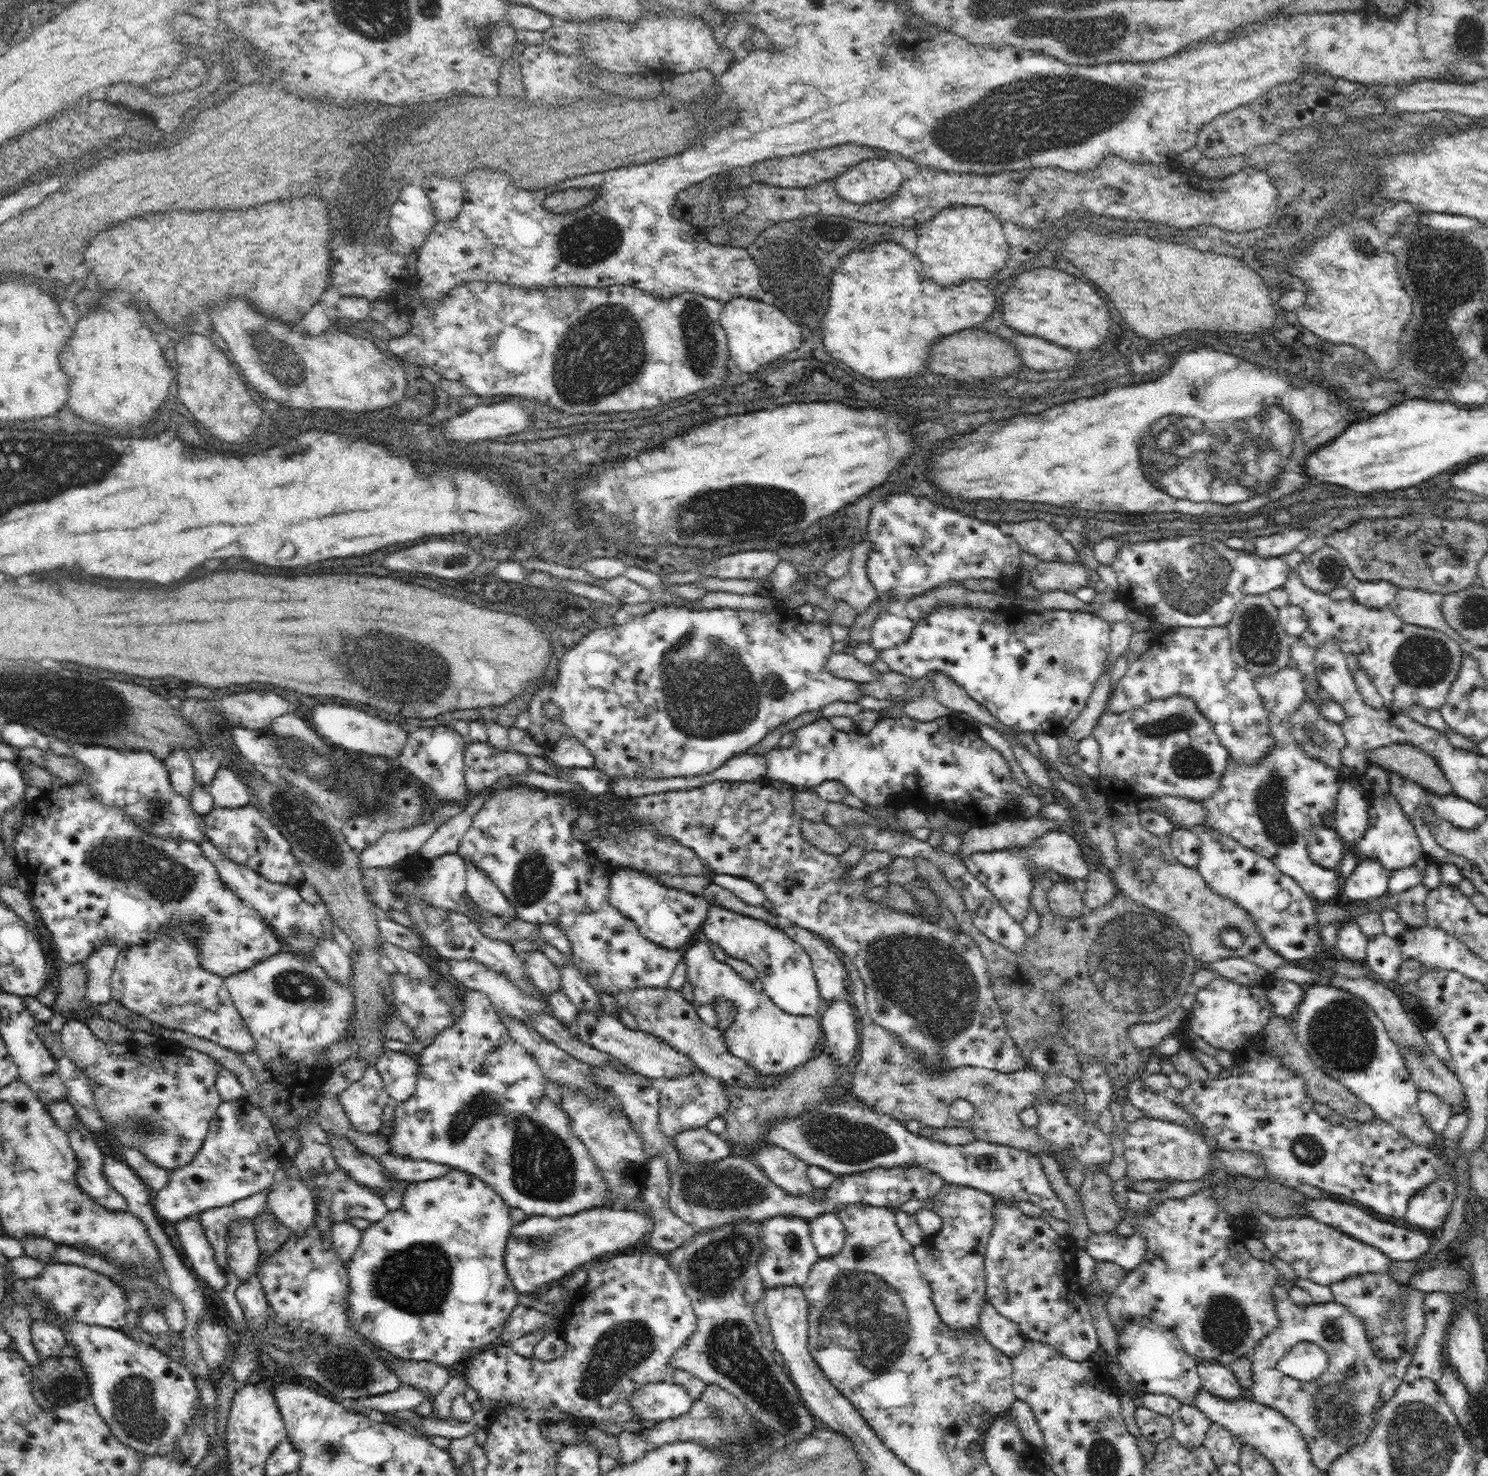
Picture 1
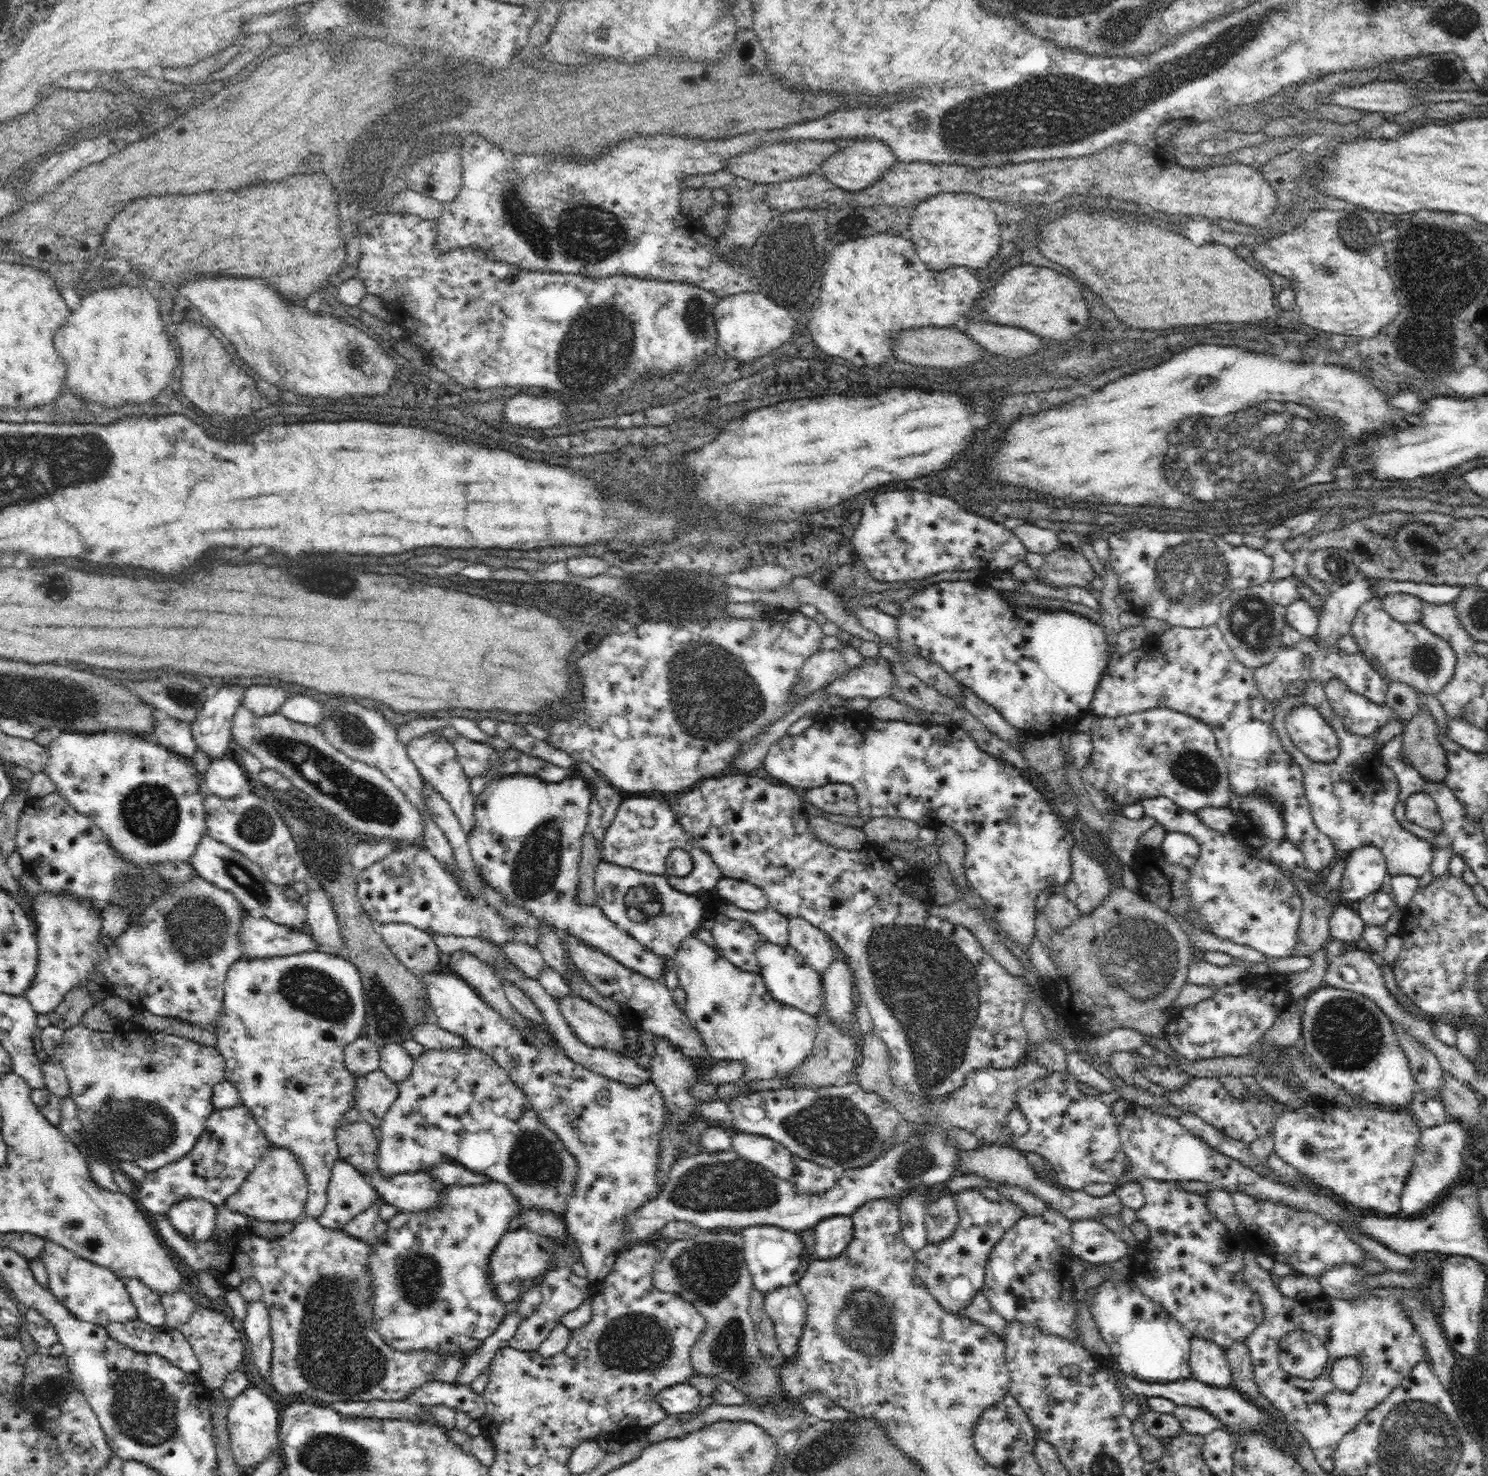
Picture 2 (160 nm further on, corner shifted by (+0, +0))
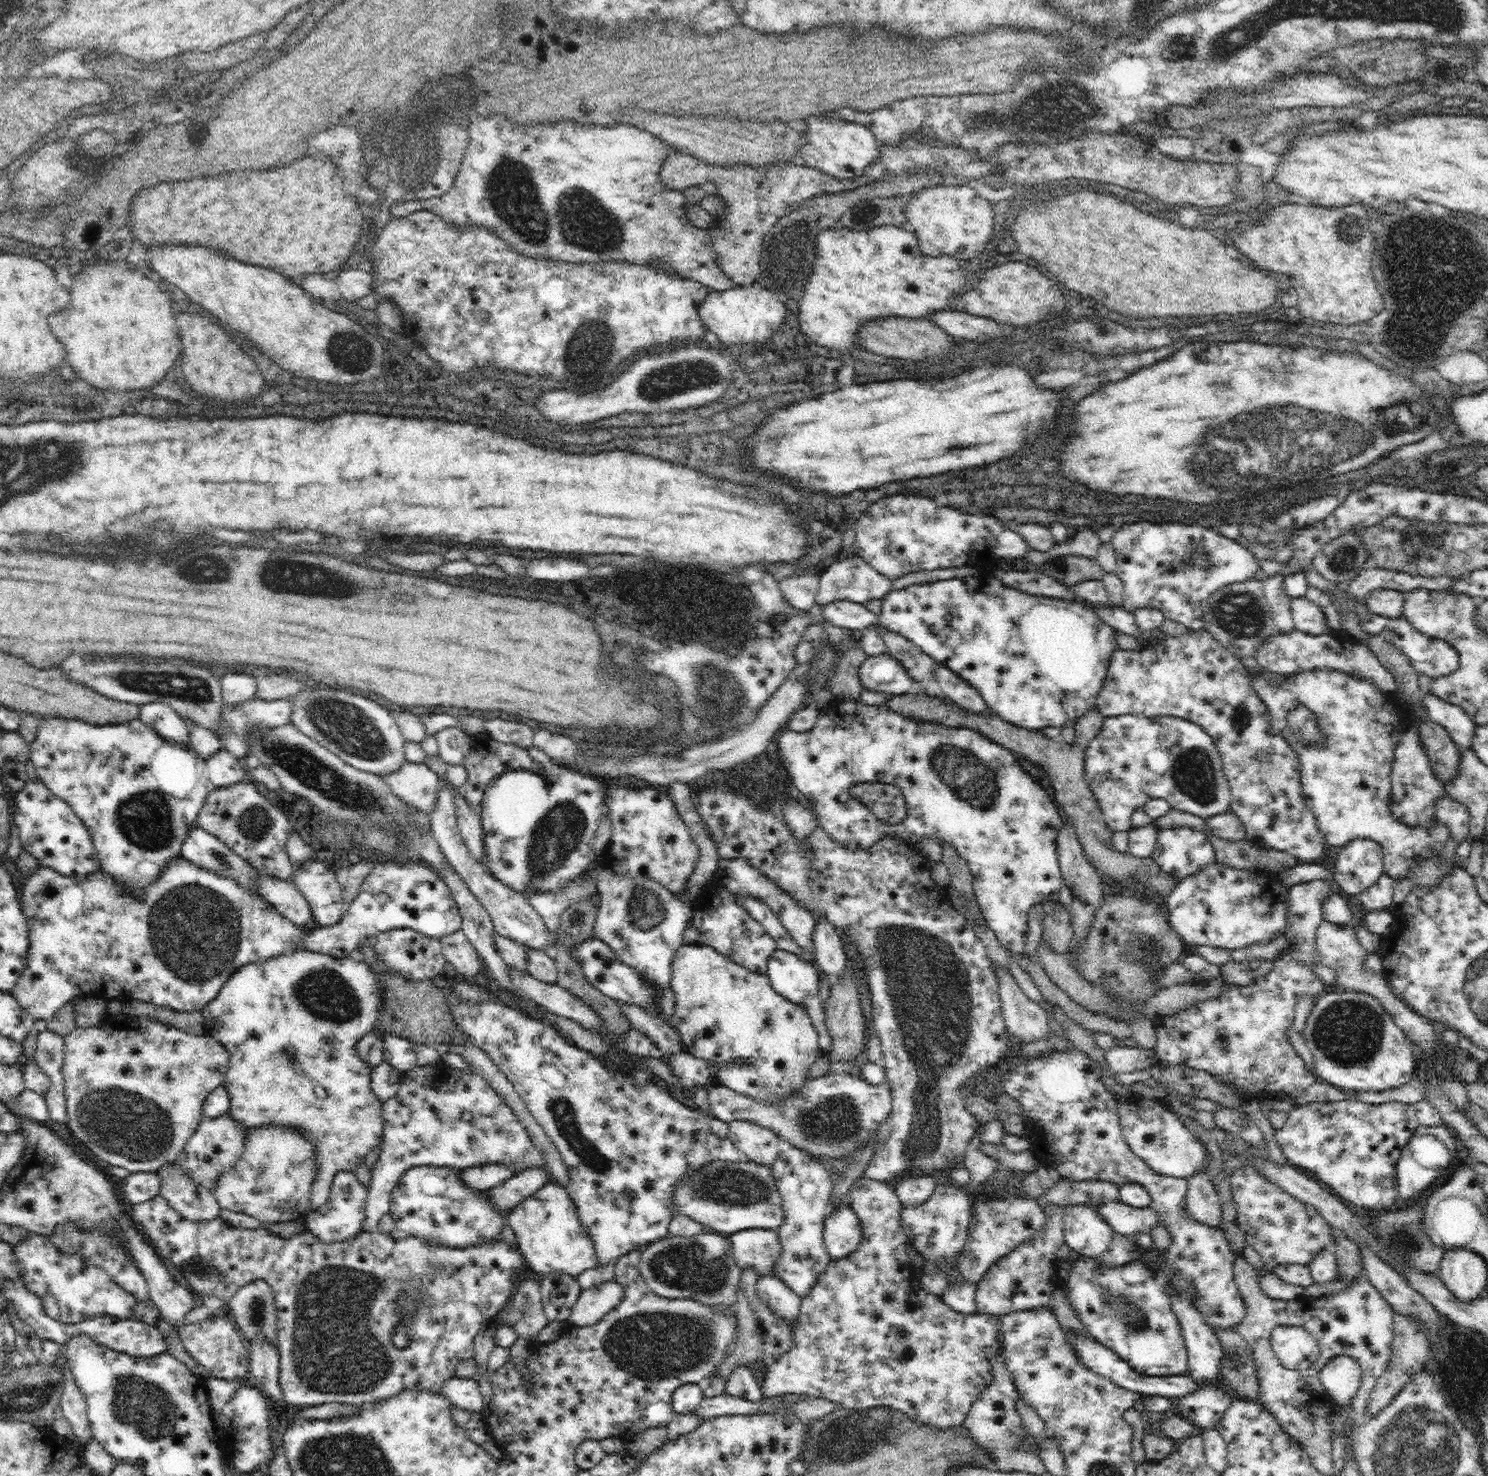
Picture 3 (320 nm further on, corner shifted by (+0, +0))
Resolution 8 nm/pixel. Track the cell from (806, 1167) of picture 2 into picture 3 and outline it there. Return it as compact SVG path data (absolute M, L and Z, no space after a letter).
M796 1147L780 1151L770 1167L784 1211L783 1223L777 1228L781 1251L774 1274L796 1294L806 1296L832 1260L822 1238L824 1220L836 1209L830 1202L835 1183L832 1169L824 1166L808 1151Z

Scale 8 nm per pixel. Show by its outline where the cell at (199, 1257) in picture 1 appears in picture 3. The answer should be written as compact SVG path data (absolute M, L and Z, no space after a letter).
M166 1163L157 1170L161 1178L159 1195L182 1217L190 1221L217 1219L220 1205L212 1191L188 1179L180 1163Z

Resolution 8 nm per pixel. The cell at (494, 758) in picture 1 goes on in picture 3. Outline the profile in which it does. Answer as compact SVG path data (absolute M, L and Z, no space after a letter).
M448 727L436 734L436 742L438 743L438 756L444 762L461 765L463 760L467 759L471 736L462 727Z

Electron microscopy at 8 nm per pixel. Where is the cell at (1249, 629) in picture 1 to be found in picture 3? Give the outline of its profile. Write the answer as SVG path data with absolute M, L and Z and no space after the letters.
M1256 578L1228 584L1224 588L1218 588L1203 604L1204 629L1239 659L1245 656L1255 658L1261 644L1276 632L1272 611L1268 607L1262 584L1263 582Z

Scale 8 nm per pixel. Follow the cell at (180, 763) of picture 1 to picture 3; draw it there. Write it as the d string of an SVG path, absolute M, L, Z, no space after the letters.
M146 703L140 707L139 718L148 730L154 730L164 739L176 743L188 743L189 730L182 718L170 703Z

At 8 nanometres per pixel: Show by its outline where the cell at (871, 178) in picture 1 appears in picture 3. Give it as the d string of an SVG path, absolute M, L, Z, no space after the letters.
M827 114L821 117L810 115L805 121L808 122L808 130L801 146L800 163L806 167L817 168L832 177L853 179L864 174L865 168L880 156L878 138L860 123L834 119Z

